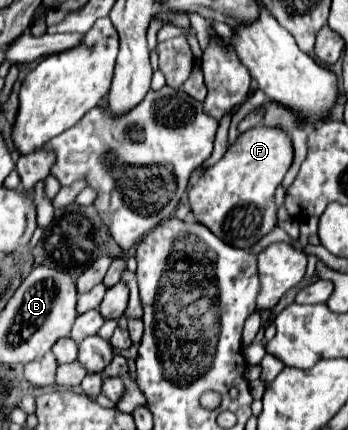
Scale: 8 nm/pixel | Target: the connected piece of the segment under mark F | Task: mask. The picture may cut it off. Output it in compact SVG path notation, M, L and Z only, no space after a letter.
M254 126L240 134L224 158L210 166L190 188L190 208L198 222L234 248L248 250L278 226L274 192L294 158L292 138L284 128Z

